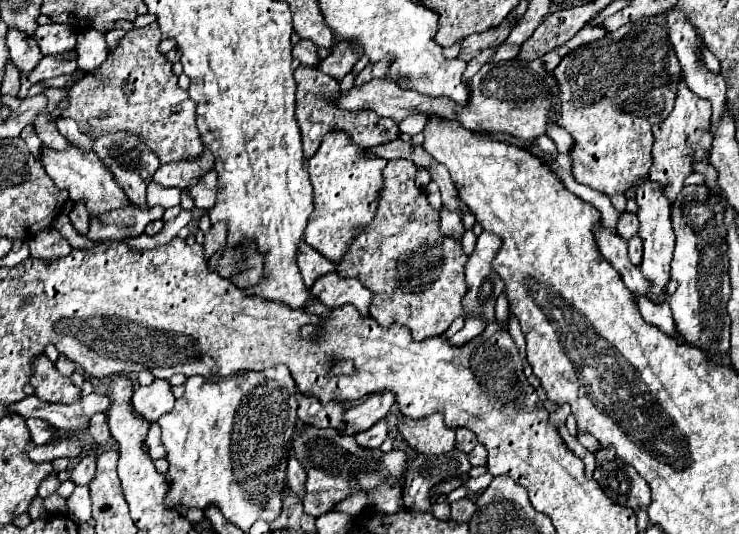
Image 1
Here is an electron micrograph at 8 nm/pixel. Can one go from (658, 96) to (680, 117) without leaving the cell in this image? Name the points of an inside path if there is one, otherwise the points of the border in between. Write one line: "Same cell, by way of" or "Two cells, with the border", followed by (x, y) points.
Two cells, with the border (652, 164), (652, 150), (655, 144), (652, 128), (654, 124), (660, 123), (671, 114), (676, 99), (676, 82), (679, 80), (680, 72), (682, 72)

